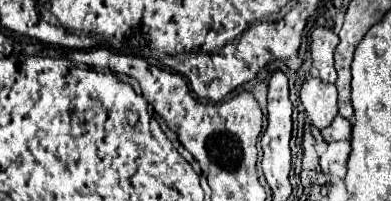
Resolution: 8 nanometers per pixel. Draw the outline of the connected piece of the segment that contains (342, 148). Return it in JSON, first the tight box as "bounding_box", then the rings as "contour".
{"bounding_box":[319,141,351,173],"contour":[[[333,141],[333,143],[329,143],[327,151],[319,157],[321,171],[323,171],[323,173],[329,173],[331,163],[345,165],[345,163],[347,163],[347,157],[349,157],[349,153],[351,153],[351,143],[349,143],[349,141]]]}

